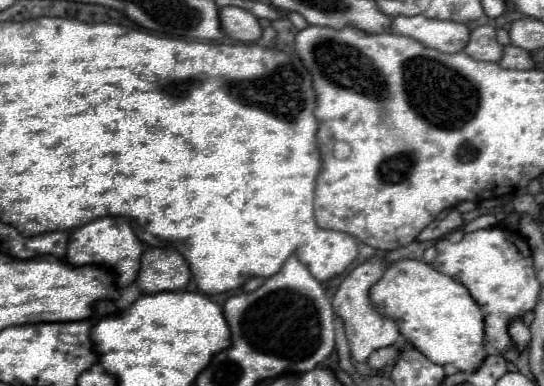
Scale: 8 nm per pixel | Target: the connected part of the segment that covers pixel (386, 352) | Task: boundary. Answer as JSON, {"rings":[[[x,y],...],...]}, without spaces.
{"rings":[[[389,346],[389,348],[379,348],[377,352],[373,352],[373,356],[369,356],[367,364],[369,364],[371,368],[379,370],[379,368],[387,366],[387,364],[389,364],[391,360],[397,360],[397,356],[399,356],[399,348],[397,348],[397,346]]]}

